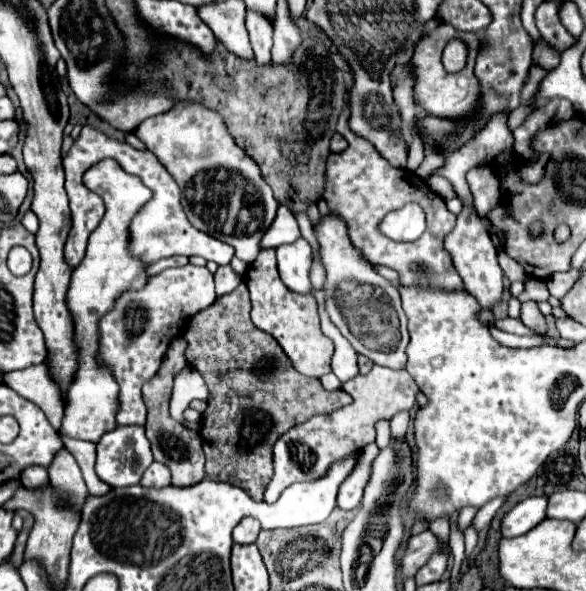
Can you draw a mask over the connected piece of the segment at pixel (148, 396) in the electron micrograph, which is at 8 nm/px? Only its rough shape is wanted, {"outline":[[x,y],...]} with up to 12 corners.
{"outline":[[186,342],[170,344],[142,388],[146,438],[174,486],[204,480],[198,432],[168,410],[172,380],[186,366]]}

